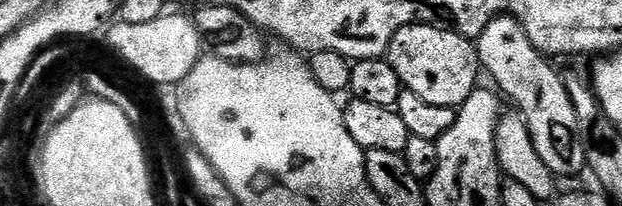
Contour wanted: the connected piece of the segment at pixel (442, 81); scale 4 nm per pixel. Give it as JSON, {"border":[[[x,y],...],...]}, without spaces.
{"border":[[[438,25],[401,27],[387,48],[386,61],[397,71],[404,89],[421,95],[425,103],[458,110],[480,84],[481,66],[476,46],[468,38]]]}

